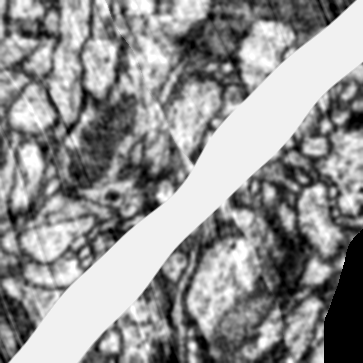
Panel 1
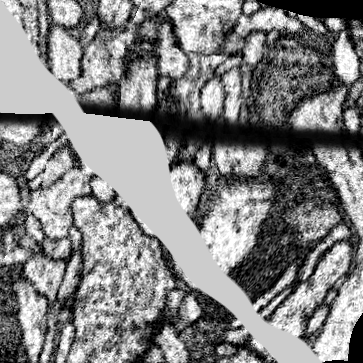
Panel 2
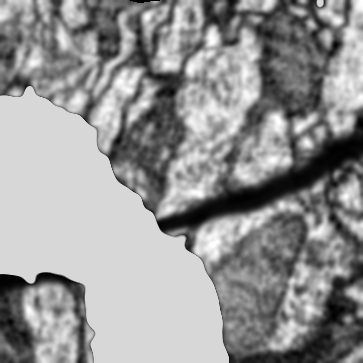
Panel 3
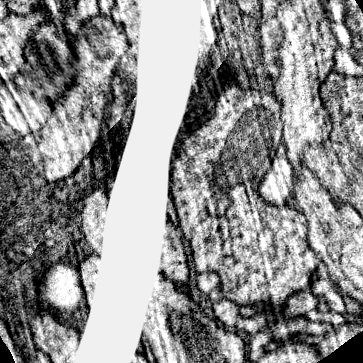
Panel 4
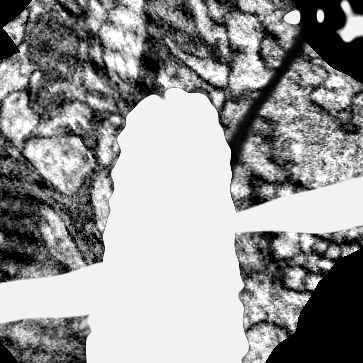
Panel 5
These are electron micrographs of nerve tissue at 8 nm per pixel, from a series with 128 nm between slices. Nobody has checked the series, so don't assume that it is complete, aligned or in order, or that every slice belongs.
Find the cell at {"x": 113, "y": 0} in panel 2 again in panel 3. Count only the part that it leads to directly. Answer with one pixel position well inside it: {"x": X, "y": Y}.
{"x": 105, "y": 125}

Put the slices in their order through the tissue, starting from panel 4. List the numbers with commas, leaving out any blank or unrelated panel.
4, 5, 2, 1, 3

